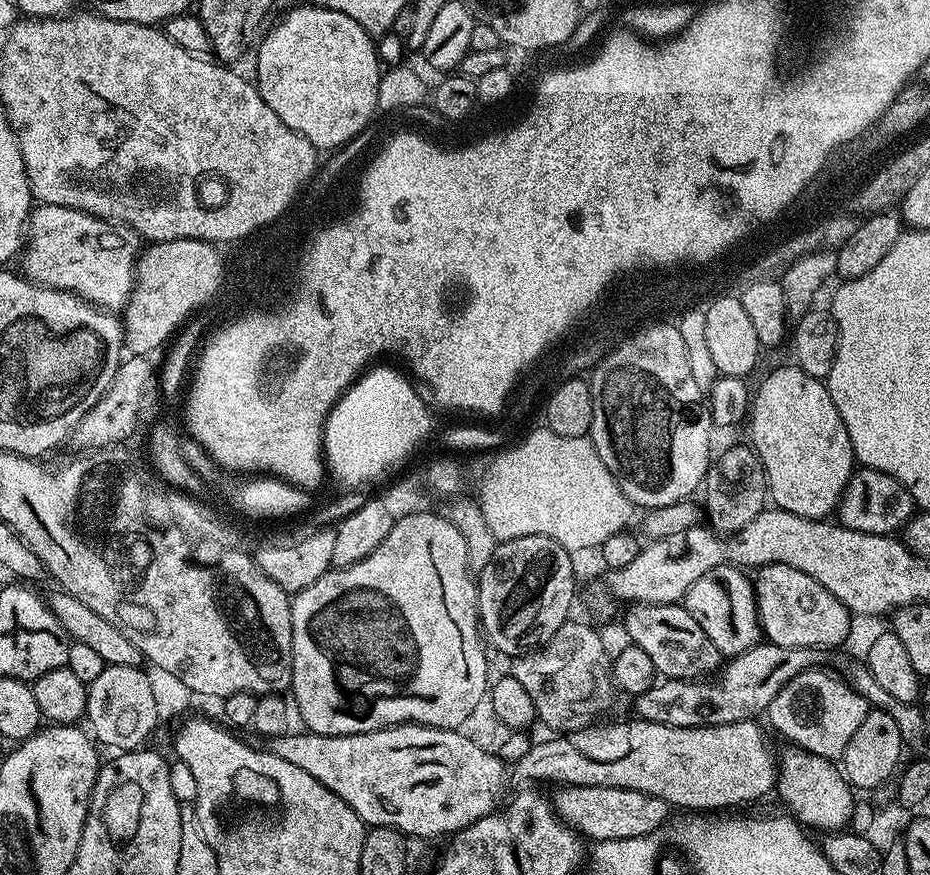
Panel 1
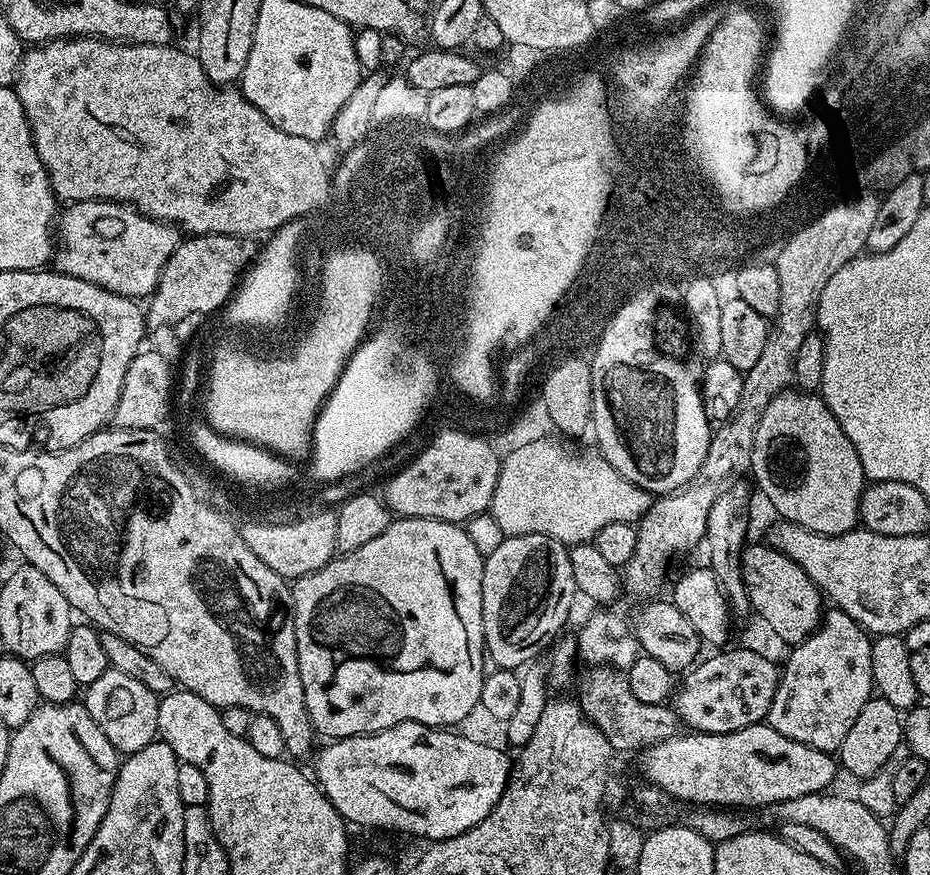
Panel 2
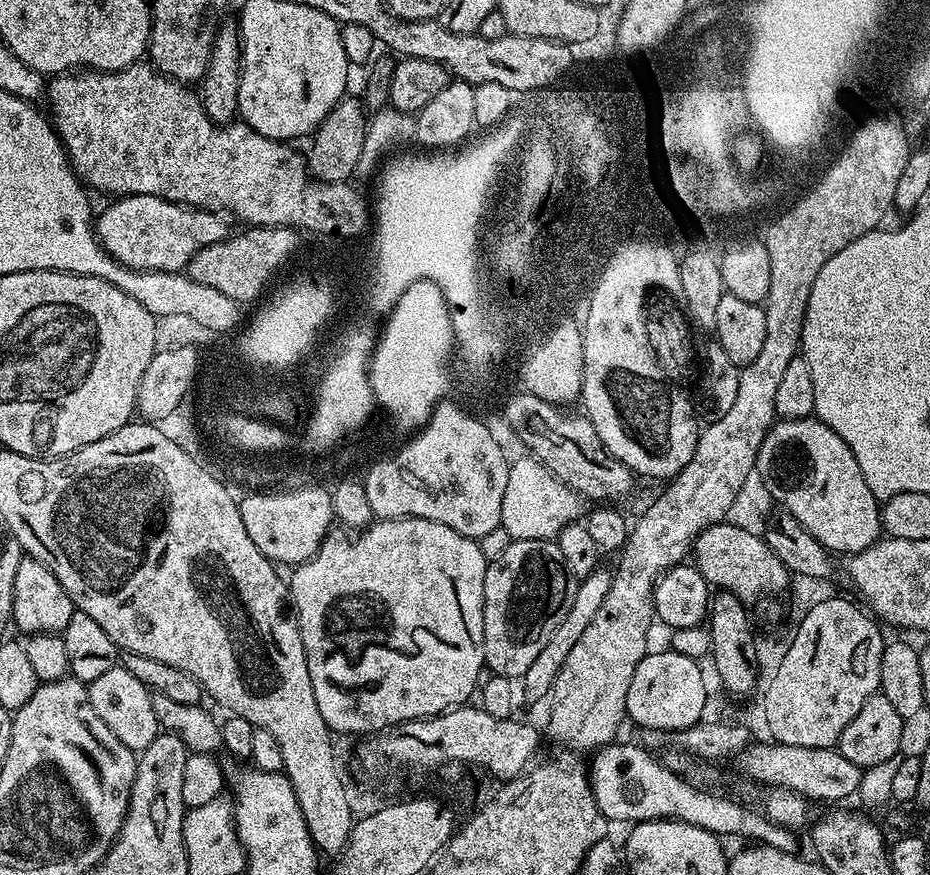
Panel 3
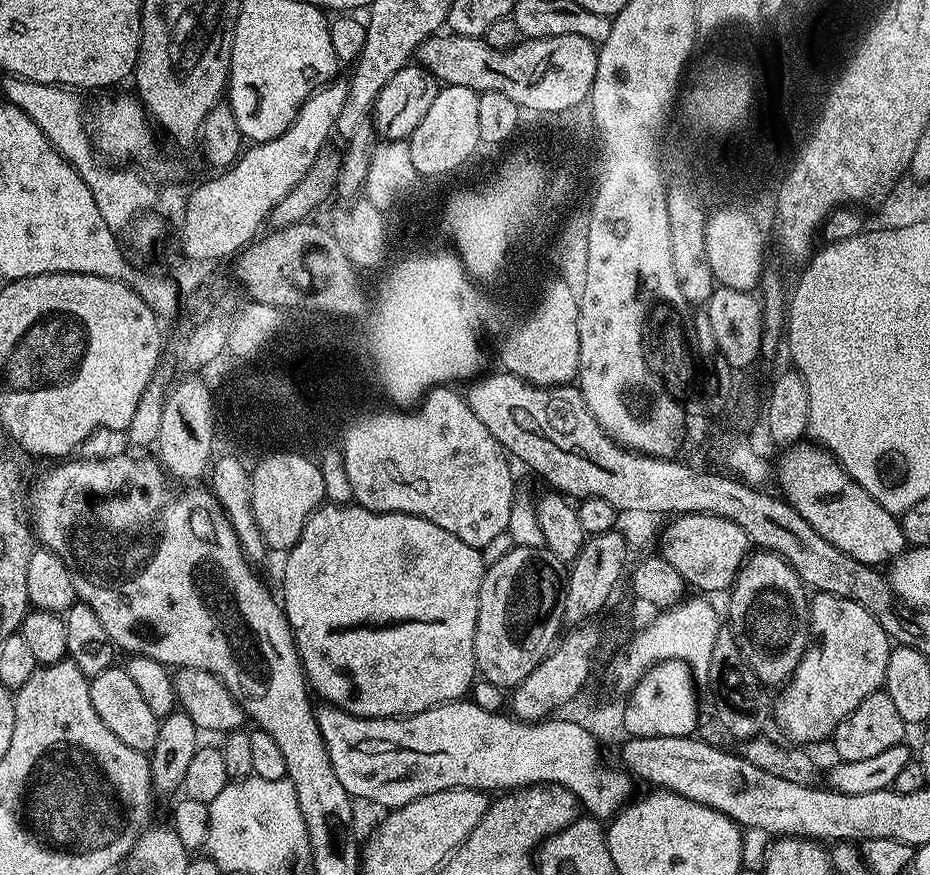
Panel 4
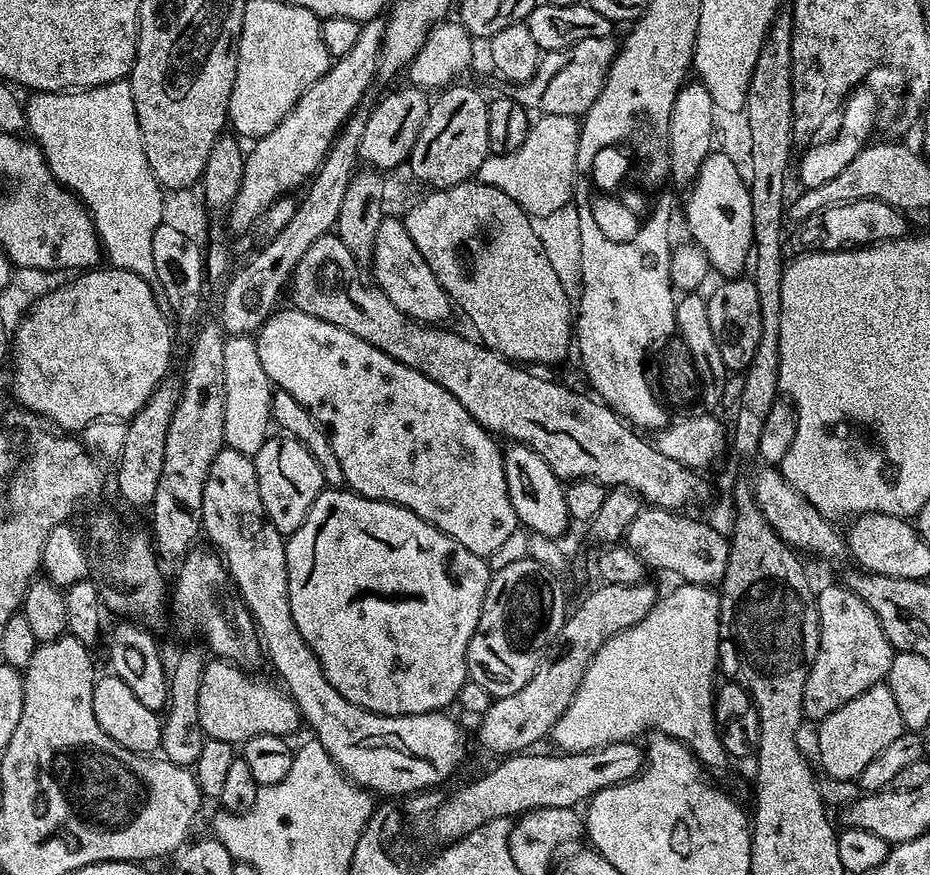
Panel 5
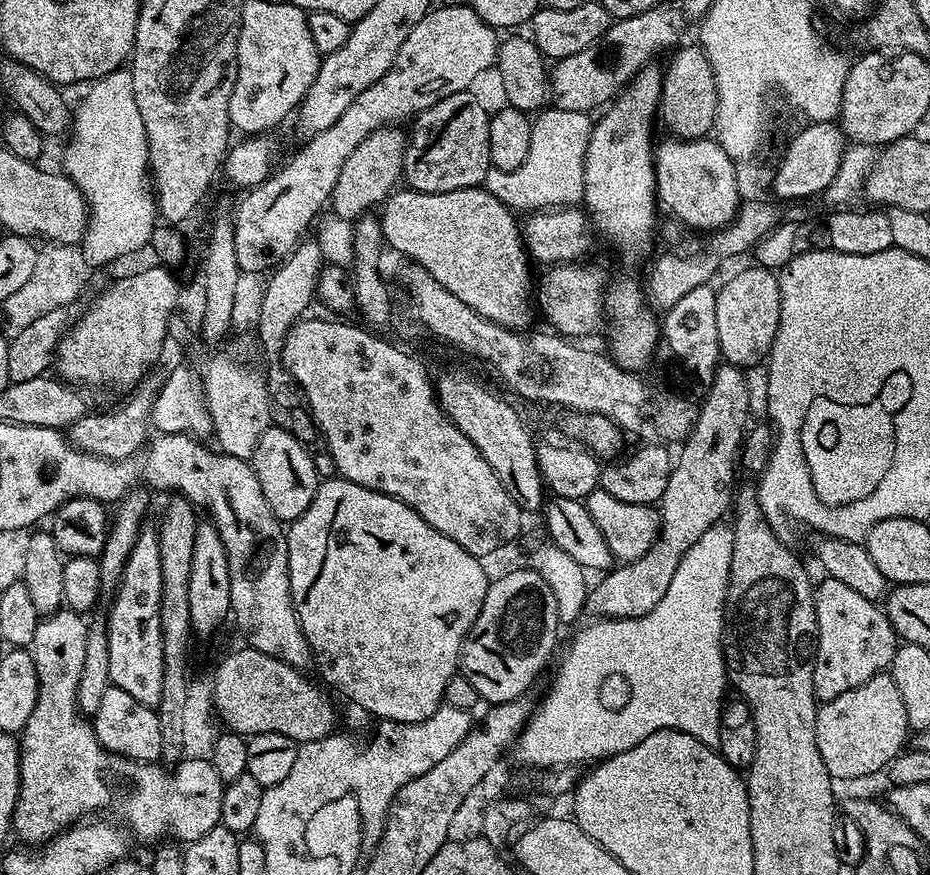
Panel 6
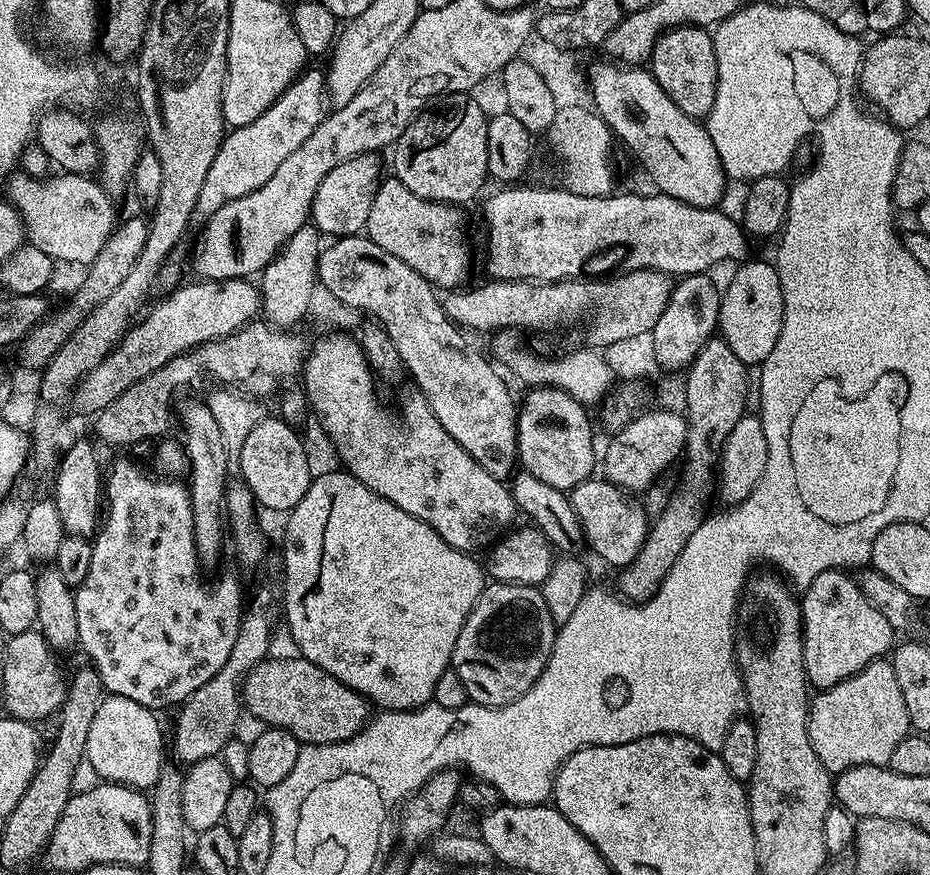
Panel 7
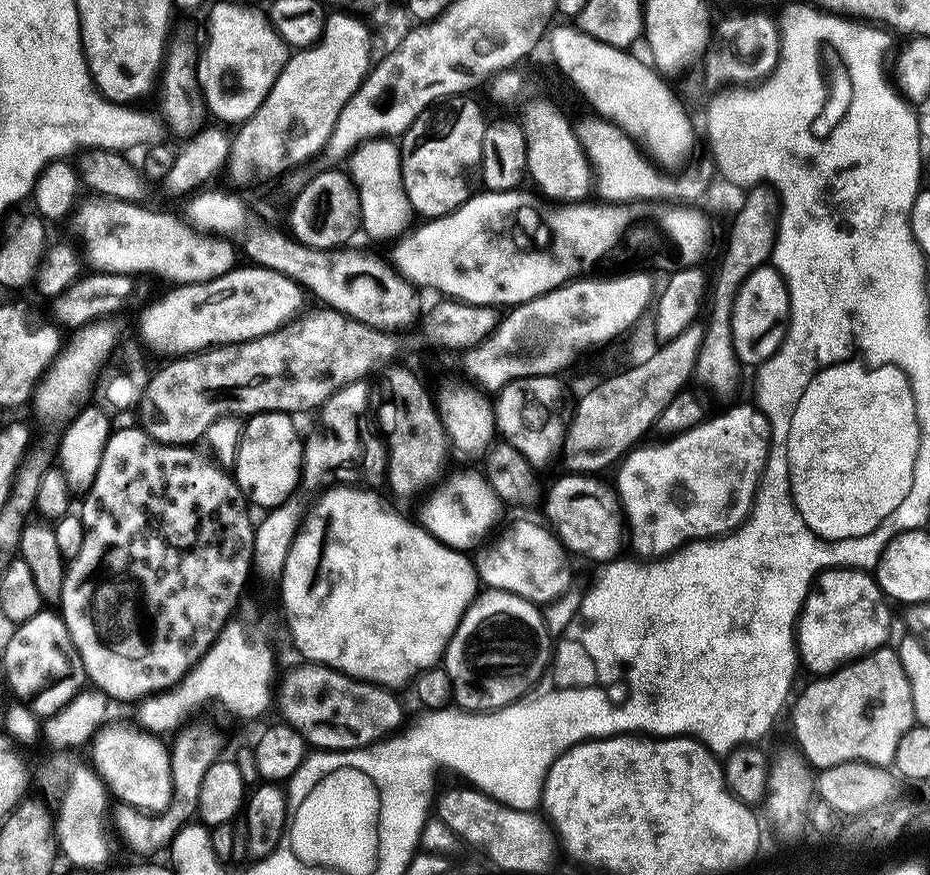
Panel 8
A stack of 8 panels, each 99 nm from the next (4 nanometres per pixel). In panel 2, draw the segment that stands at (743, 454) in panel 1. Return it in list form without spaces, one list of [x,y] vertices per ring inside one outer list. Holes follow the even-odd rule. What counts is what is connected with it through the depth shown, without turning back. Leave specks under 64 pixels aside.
[[[732,482],[710,506],[710,518],[706,522],[706,534],[703,543],[708,544],[708,560],[710,570],[718,578],[722,594],[737,621],[744,620],[752,612],[752,603],[746,590],[746,582],[742,578],[740,557],[746,547],[748,536],[748,488],[744,482]]]

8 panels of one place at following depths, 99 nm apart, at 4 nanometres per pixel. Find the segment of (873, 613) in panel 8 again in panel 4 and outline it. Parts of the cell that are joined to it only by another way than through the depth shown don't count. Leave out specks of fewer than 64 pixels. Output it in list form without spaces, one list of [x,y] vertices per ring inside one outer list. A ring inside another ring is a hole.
[[[816,592],[811,597],[808,609],[810,632],[815,639],[809,643],[802,654],[794,674],[788,683],[779,689],[780,697],[774,700],[774,720],[781,724],[793,741],[808,746],[811,740],[827,741],[838,727],[866,697],[881,691],[886,674],[886,662],[890,651],[890,638],[882,630],[882,626],[866,610],[866,606],[858,606],[858,602],[850,602],[850,598],[838,598],[834,594]]]

